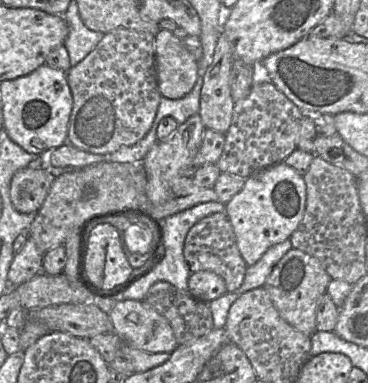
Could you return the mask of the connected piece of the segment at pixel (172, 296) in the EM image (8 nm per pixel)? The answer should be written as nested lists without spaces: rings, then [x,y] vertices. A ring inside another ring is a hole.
[[[169,282],[154,283],[144,302],[168,320],[177,346],[193,341],[214,328],[209,302],[196,299],[188,291],[180,291]]]

